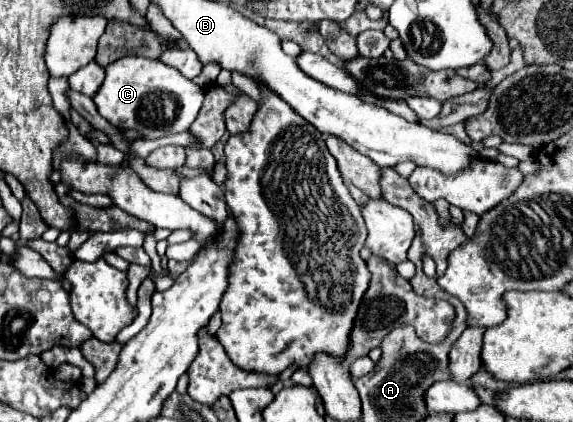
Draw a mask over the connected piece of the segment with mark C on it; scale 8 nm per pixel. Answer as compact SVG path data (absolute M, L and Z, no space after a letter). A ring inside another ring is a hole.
M129 56L105 66L105 80L93 96L93 102L99 114L113 126L135 130L141 134L141 138L155 140L189 130L199 114L203 88L161 60Z

